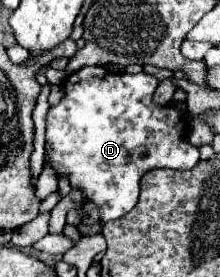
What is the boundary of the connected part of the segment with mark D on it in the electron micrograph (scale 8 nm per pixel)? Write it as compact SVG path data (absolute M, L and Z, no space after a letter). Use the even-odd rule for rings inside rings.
M83 66L65 82L65 96L59 104L49 108L47 114L47 144L51 148L49 160L59 176L67 174L71 186L79 188L89 200L101 208L101 222L117 220L127 214L139 198L139 182L147 170L173 168L189 170L199 162L199 150L187 142L185 114L173 106L155 106L151 96L159 80L145 72L139 74L113 74L103 66ZM183 138L183 144L175 140Z

